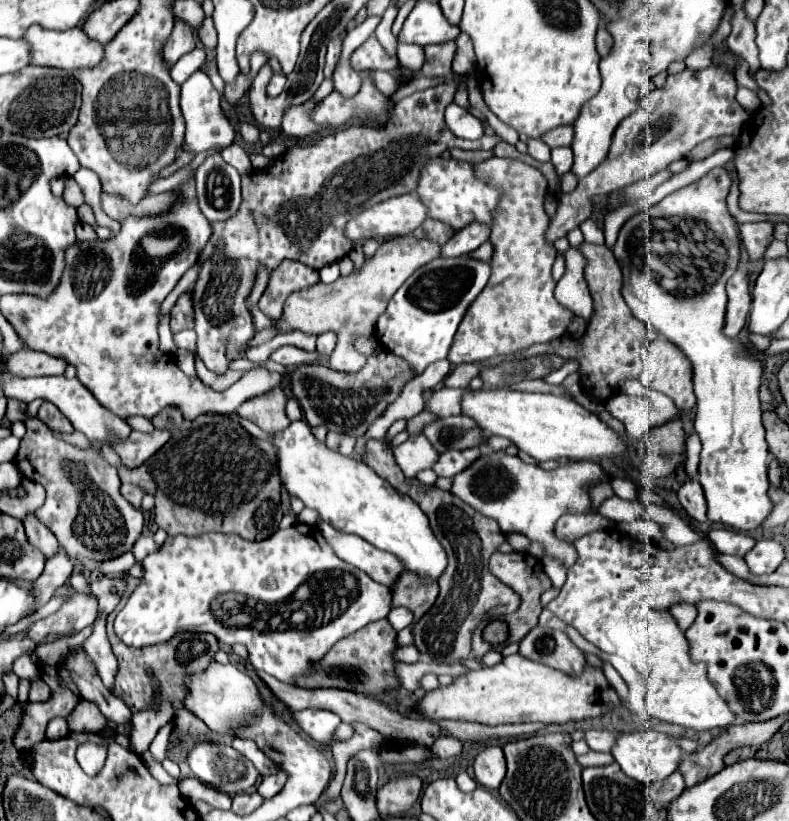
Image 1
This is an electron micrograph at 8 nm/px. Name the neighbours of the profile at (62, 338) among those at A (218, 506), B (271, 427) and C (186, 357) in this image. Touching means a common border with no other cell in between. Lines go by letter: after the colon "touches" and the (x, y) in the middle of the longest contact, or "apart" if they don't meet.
A: touches (211, 413)
B: touches (255, 396)
C: touches (182, 370)

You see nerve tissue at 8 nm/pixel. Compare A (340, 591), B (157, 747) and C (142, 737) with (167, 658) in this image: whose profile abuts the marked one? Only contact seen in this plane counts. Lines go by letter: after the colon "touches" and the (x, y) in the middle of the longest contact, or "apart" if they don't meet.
A: touches (157, 643)
B: touches (172, 730)
C: touches (158, 707)

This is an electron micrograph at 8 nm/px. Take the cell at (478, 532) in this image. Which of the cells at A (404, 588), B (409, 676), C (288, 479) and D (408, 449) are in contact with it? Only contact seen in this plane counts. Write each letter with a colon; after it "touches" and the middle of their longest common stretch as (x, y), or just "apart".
A: touches (431, 605)
B: touches (438, 662)
C: touches (419, 508)
D: touches (400, 468)

